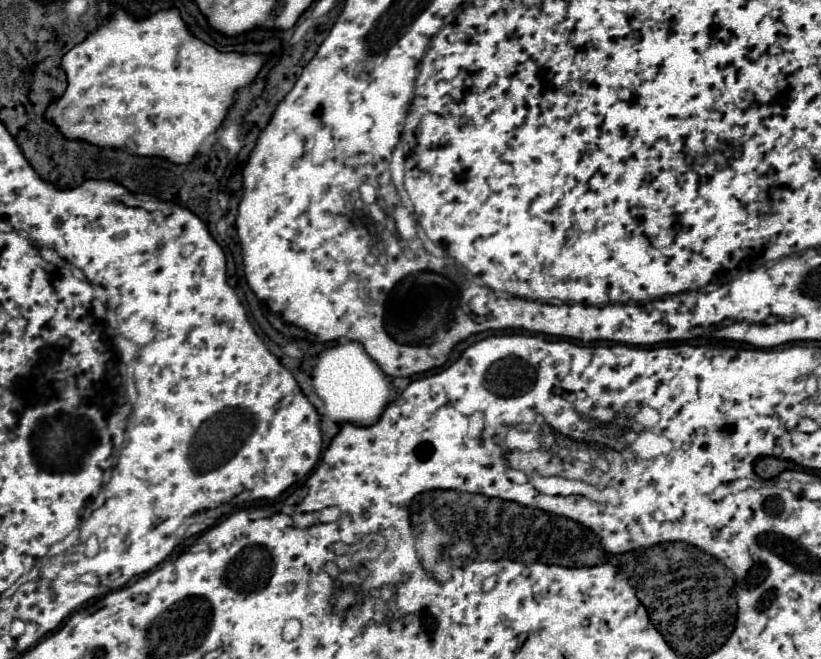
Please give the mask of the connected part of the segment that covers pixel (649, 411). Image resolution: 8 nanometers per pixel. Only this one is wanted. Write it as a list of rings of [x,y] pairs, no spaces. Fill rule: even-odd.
[[[641,406],[639,412],[634,416],[634,420],[640,423],[643,426],[656,426],[661,422],[661,414],[655,410],[655,408],[651,408],[651,406]]]

